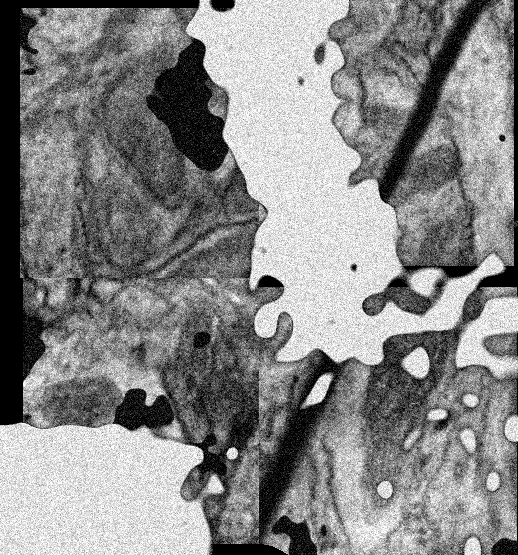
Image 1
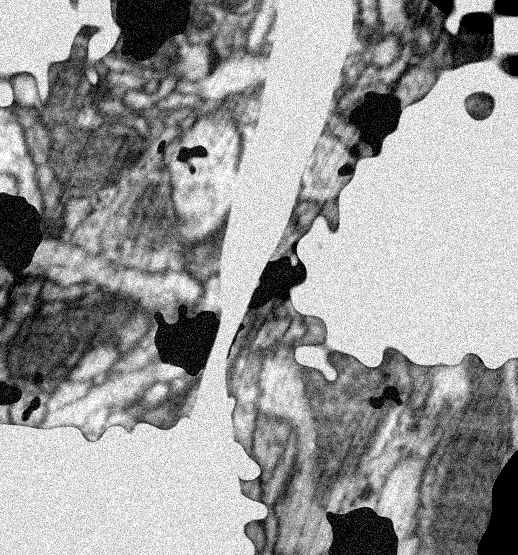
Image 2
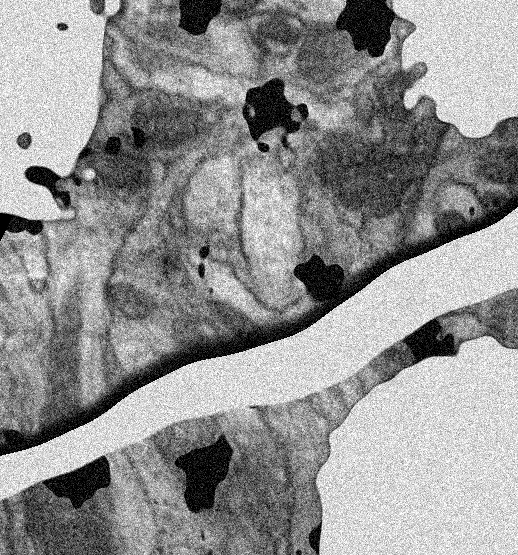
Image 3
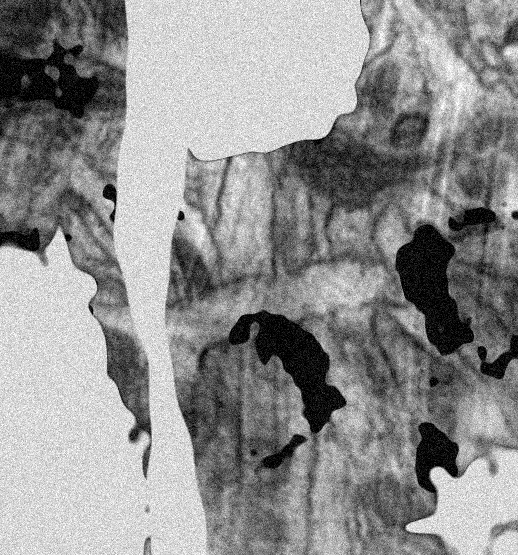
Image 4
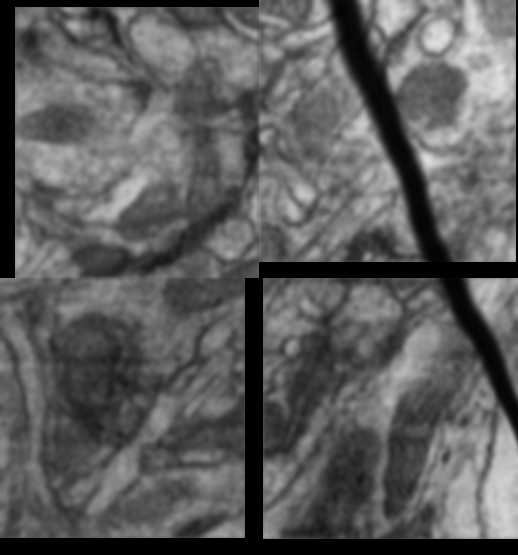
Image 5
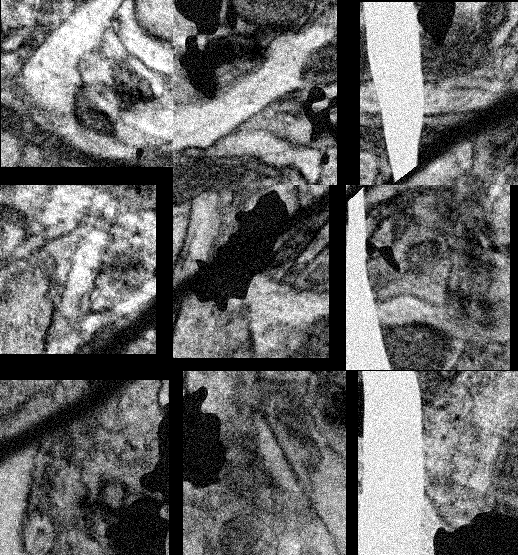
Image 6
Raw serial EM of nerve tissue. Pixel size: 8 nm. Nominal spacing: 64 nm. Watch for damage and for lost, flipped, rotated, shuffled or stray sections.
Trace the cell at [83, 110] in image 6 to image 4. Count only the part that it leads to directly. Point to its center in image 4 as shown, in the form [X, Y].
[409, 130]

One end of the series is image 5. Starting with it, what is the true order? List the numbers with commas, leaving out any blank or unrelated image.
5, 1, 2, 3, 4, 6

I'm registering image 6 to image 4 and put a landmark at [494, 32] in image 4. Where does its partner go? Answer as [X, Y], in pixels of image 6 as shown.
[10, 16]

